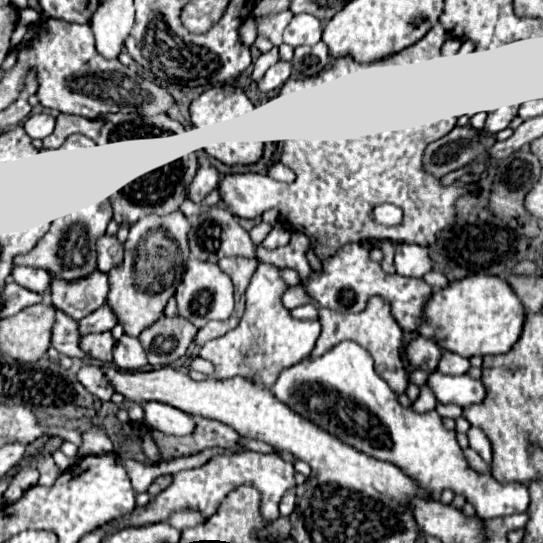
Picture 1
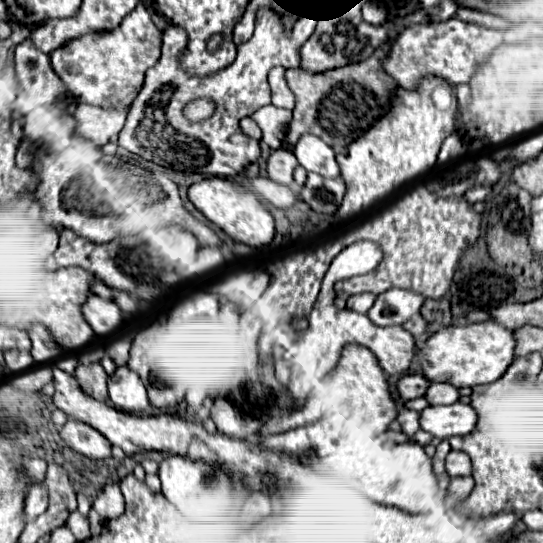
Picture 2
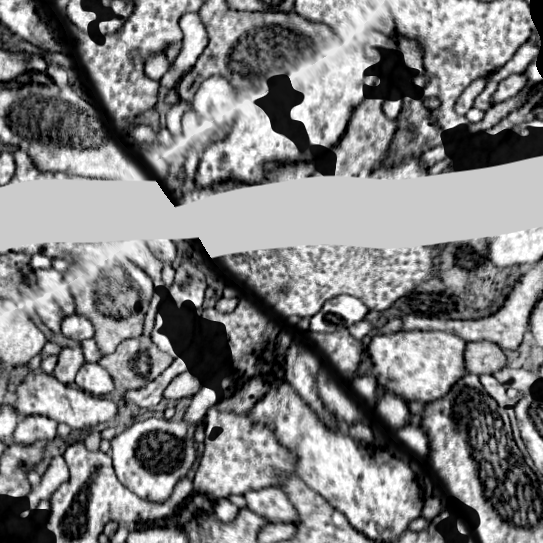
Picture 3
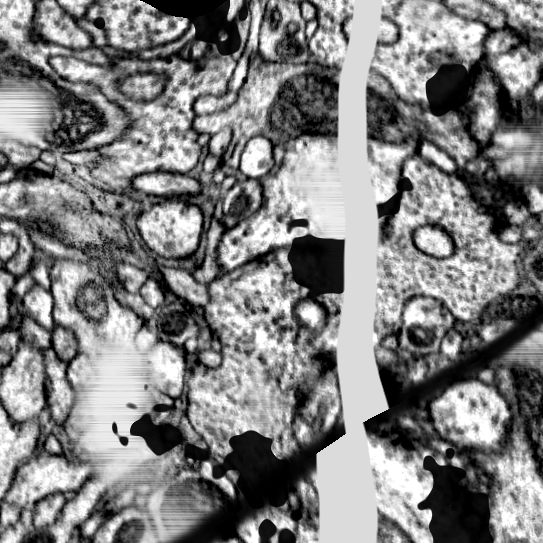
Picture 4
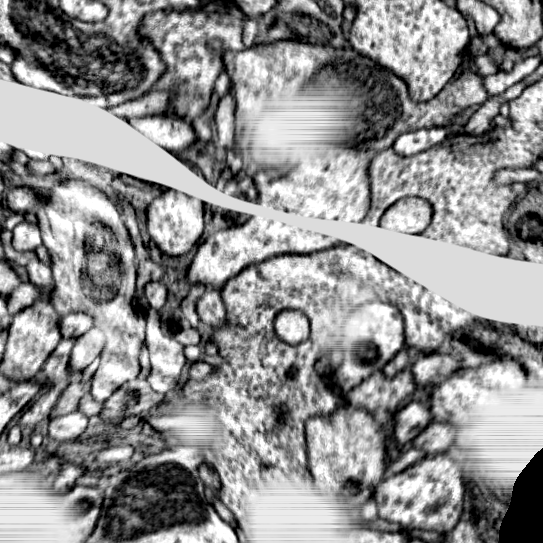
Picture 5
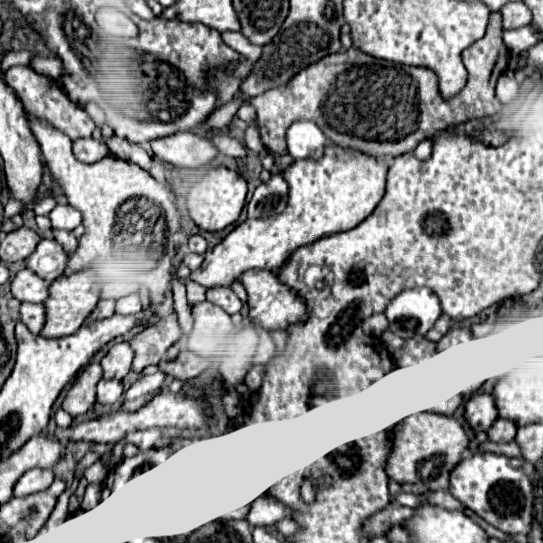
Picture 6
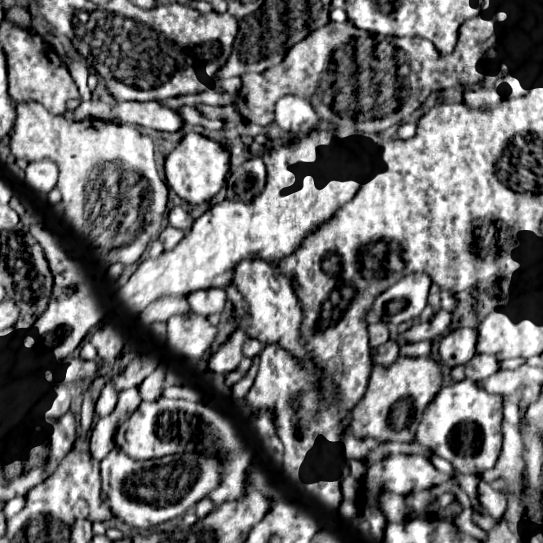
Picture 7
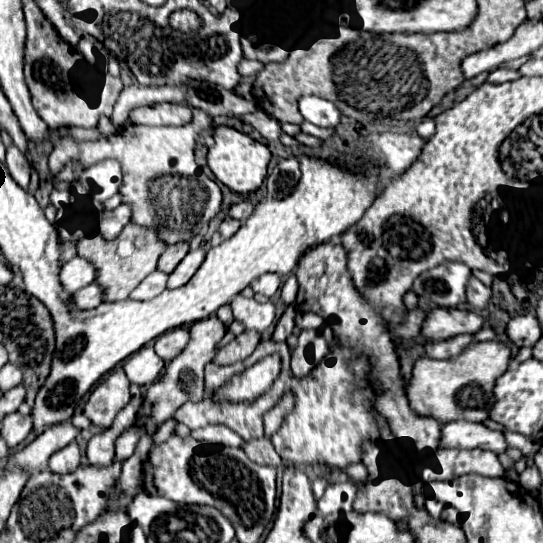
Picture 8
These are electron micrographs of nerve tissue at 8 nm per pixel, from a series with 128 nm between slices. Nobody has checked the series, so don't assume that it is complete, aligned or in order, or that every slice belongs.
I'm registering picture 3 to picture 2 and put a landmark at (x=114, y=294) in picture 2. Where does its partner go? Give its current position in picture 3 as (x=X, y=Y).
(x=60, y=274)

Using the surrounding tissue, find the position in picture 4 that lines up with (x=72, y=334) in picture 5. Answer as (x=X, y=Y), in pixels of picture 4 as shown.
(x=76, y=346)

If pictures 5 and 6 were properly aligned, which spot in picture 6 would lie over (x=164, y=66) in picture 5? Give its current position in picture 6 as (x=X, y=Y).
(x=192, y=98)

